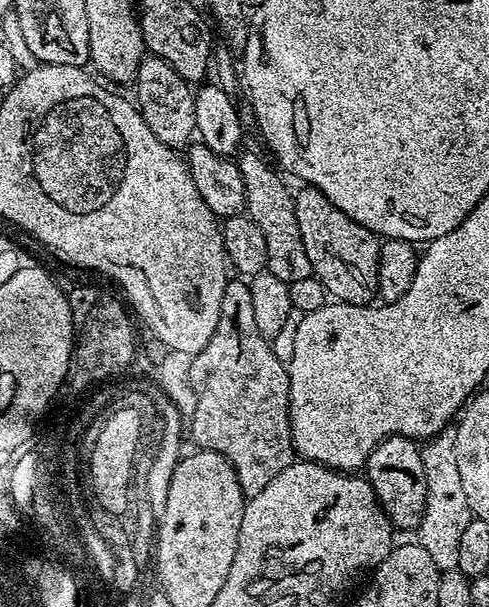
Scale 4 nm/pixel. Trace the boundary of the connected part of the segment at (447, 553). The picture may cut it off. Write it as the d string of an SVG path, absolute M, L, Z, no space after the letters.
M447 431L435 434L421 449L427 480L427 502L424 505L423 516L417 524L417 543L425 547L425 551L429 551L429 559L433 559L440 571L456 568L457 547L461 543L461 535L473 519L469 502L465 497L464 485L461 484L454 443L454 432Z

